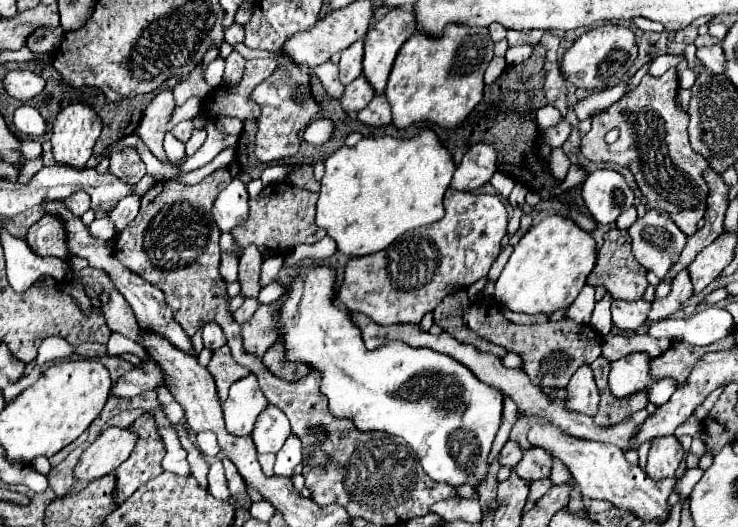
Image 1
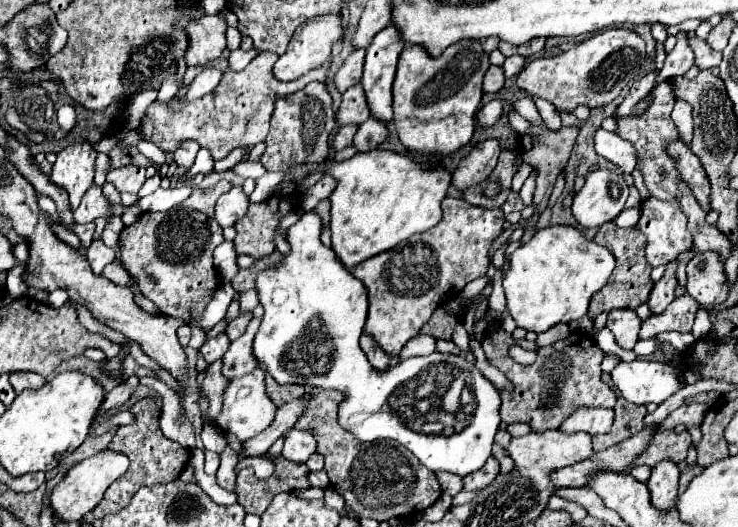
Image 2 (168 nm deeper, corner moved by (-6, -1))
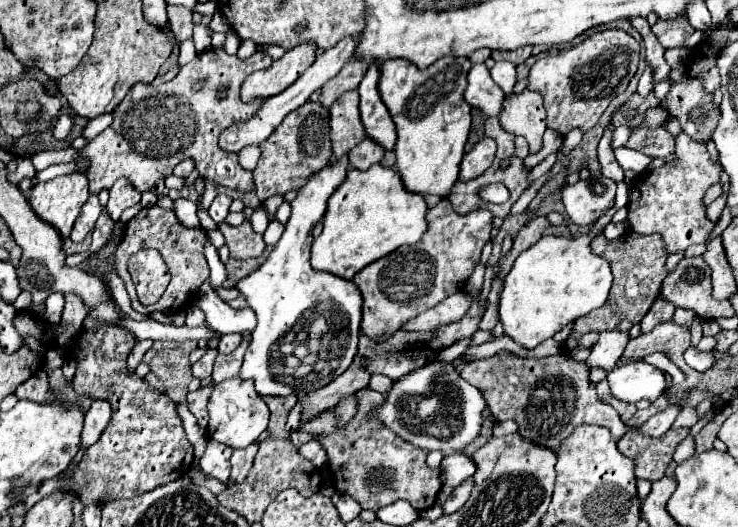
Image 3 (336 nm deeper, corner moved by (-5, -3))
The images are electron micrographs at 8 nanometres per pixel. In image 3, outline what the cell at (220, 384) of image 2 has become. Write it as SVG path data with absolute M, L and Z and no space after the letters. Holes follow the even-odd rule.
M209 383L207 387L199 387L197 391L189 393L187 395L187 405L189 405L189 411L197 417L197 423L199 427L207 427L207 399L213 391L213 383Z

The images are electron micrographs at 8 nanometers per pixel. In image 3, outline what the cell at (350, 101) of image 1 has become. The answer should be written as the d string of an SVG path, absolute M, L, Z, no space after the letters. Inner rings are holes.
M357 91L343 93L331 105L329 113L331 113L333 153L337 159L341 159L365 137L365 127L361 123L361 111L359 111L359 93Z

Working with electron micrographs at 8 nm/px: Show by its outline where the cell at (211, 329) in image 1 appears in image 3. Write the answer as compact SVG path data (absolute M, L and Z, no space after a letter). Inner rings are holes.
M207 349L207 353L205 353L205 355L203 355L195 365L193 365L193 375L195 375L195 377L199 377L199 379L203 379L203 377L211 375L215 357L217 357L217 349Z

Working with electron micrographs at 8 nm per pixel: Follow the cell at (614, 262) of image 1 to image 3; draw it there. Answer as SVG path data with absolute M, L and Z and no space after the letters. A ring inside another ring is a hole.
M627 231L617 239L607 239L603 233L599 233L591 241L593 253L599 253L611 263L613 271L613 287L609 293L609 299L605 301L603 307L579 317L573 325L571 337L579 337L589 331L603 331L603 329L621 329L629 331L631 325L639 323L643 315L649 311L651 303L657 299L661 291L661 283L667 275L665 269L665 259L667 251L663 251L663 243L659 235L639 235L635 231Z

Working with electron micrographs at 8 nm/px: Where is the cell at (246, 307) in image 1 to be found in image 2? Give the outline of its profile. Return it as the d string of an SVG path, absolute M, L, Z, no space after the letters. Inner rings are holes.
M246 313L246 315L238 315L238 317L226 327L226 335L228 335L228 339L230 339L230 341L238 339L238 337L246 331L246 325L248 325L250 319L252 319L250 313Z

